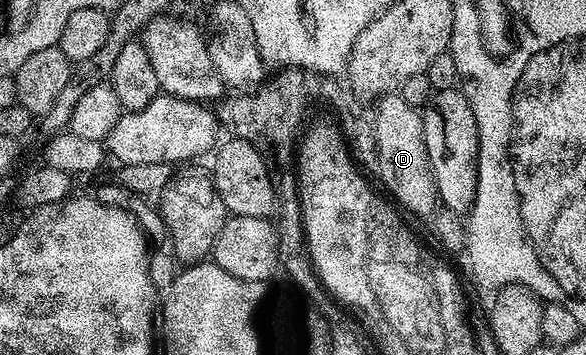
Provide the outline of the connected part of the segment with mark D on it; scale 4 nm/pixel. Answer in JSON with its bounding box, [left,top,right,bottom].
[371,93,439,216]

